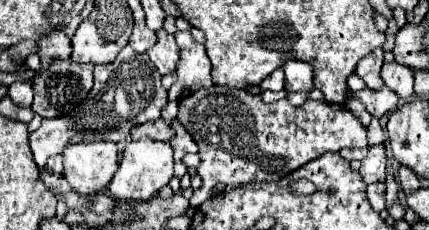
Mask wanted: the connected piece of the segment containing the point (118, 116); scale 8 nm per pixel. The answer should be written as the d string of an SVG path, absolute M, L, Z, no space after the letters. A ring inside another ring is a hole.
M121 49L117 59L109 65L95 67L95 83L75 113L67 117L43 119L41 127L29 135L29 145L39 169L47 163L49 157L59 155L65 145L81 143L81 141L125 141L129 139L129 131L133 125L141 125L145 121L157 121L161 117L161 109L167 103L167 91L161 87L161 75L155 65L147 57L147 53L137 53L129 49Z

